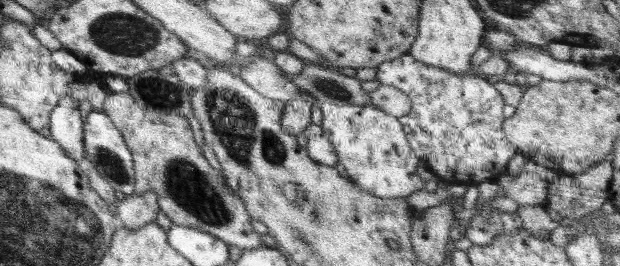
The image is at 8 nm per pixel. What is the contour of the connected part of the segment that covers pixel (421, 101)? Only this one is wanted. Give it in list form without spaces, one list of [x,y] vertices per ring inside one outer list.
[[[408,52],[379,64],[376,81],[410,97],[410,113],[398,120],[421,164],[448,185],[496,180],[505,174],[508,161],[518,153],[503,132],[504,98],[479,73],[458,76],[429,67]]]

